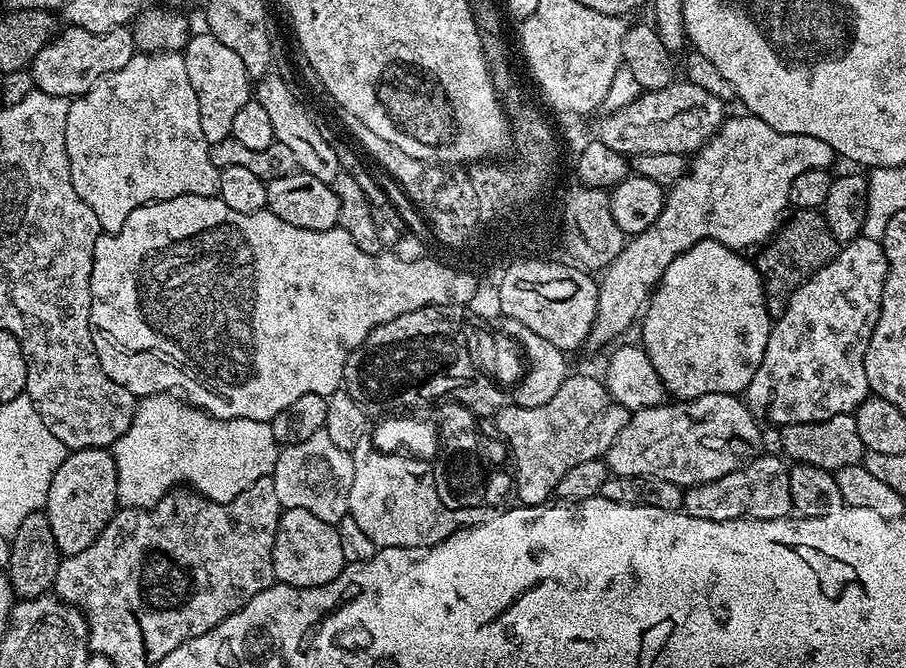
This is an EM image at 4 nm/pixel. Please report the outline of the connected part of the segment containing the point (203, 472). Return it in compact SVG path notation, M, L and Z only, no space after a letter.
M167 392L143 397L137 403L136 413L126 434L122 434L122 438L118 438L110 448L118 470L116 499L123 507L153 508L177 486L187 486L205 496L207 500L225 504L238 498L238 494L242 494L250 486L254 486L258 478L271 476L276 465L278 445L269 421L246 418L219 420L199 407L196 408L191 408L188 402Z

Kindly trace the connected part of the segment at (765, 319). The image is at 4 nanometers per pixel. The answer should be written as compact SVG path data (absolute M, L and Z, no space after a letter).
M703 240L694 246L690 246L690 250L678 254L678 258L674 258L674 262L670 262L670 266L666 266L666 274L662 274L660 283L656 285L642 313L644 325L640 328L641 338L639 337L639 339L642 341L643 350L650 358L654 370L658 370L658 378L662 378L665 393L672 395L673 392L676 395L673 397L677 401L702 398L706 394L743 393L747 389L748 383L754 378L754 370L758 370L758 362L762 362L762 354L766 354L766 342L772 333L774 320L773 317L768 315L768 307L764 301L764 287L760 281L756 265L749 257L747 260L744 256L747 255L713 240Z

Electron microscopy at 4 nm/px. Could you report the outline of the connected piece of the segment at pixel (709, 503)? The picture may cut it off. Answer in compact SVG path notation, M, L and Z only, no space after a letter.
M779 455L755 456L722 478L685 487L683 511L694 518L706 518L714 522L773 520L788 516L793 511L788 470L789 465Z

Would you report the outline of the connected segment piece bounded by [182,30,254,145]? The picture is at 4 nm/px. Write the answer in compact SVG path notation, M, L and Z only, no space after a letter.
M201 30L200 33L189 35L188 44L183 48L186 62L186 75L190 77L190 86L194 86L194 94L198 98L198 114L202 118L202 134L209 145L222 142L232 134L234 118L238 110L253 99L254 84L248 75L246 66L242 66L242 58L230 50L223 42L218 42L212 33Z

